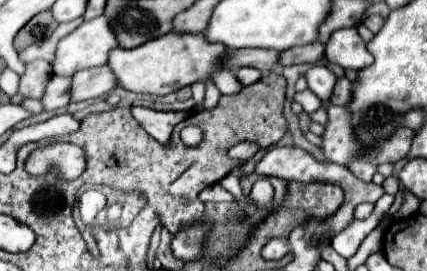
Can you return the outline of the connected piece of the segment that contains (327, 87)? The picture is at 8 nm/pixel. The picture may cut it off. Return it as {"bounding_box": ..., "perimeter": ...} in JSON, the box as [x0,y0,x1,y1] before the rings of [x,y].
{"bounding_box":[305,66,337,100],"perimeter":[[[311,66],[311,70],[305,74],[309,82],[309,90],[315,92],[321,100],[329,100],[333,94],[333,86],[337,82],[337,76],[327,66]]]}

